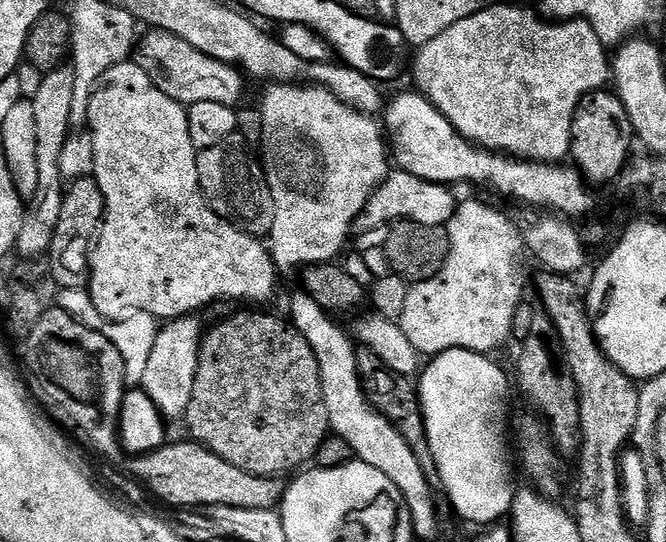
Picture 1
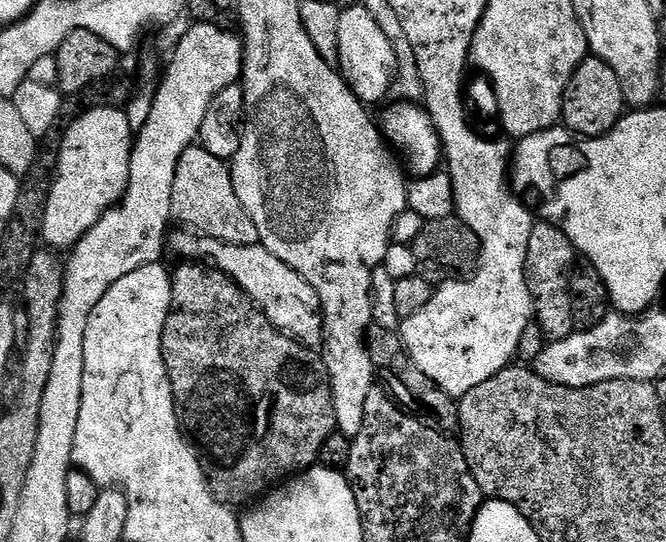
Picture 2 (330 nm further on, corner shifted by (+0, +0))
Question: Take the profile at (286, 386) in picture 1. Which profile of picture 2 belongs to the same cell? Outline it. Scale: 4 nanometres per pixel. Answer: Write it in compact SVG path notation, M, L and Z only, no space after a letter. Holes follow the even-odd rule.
M184 262L179 266L181 268L177 272L171 273L172 309L168 312L166 326L162 330L162 358L170 378L172 397L176 403L176 417L180 419L180 427L185 437L190 441L196 455L200 457L204 476L208 479L208 485L216 495L216 499L229 506L244 503L247 505L289 479L293 474L299 474L319 461L322 442L326 442L326 438L330 438L330 434L337 431L330 378L323 359L313 349L299 344L285 332L279 332L256 307L255 302L229 276L222 274L222 270L199 262Z

